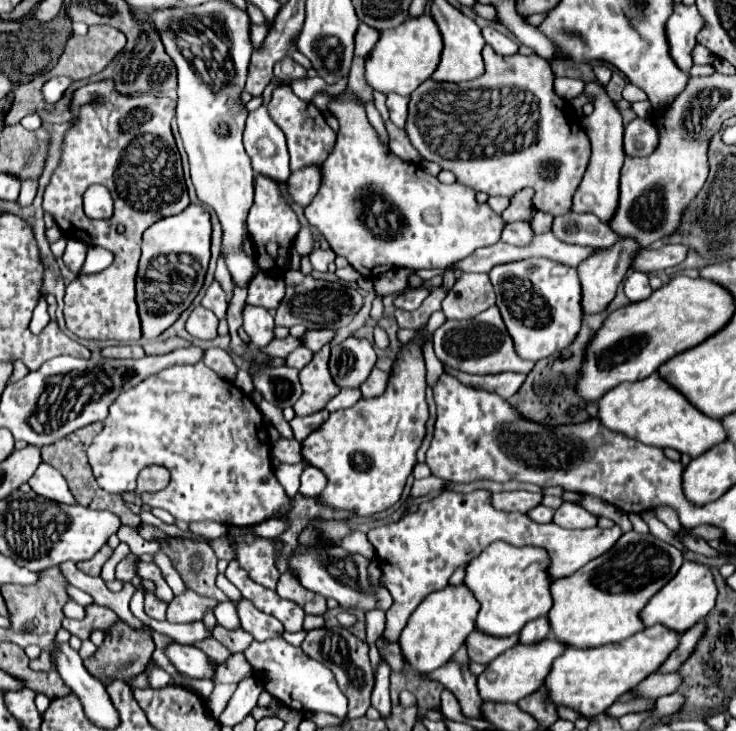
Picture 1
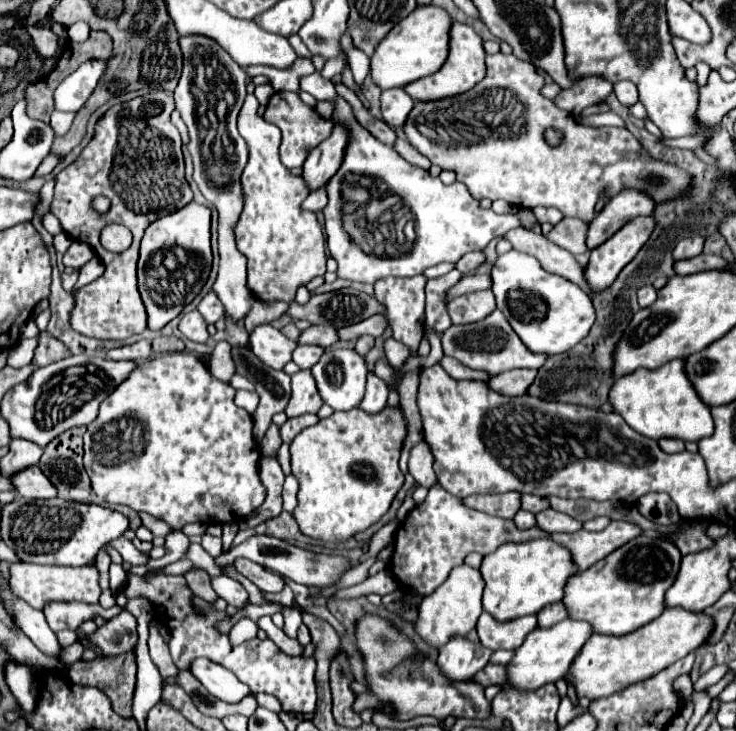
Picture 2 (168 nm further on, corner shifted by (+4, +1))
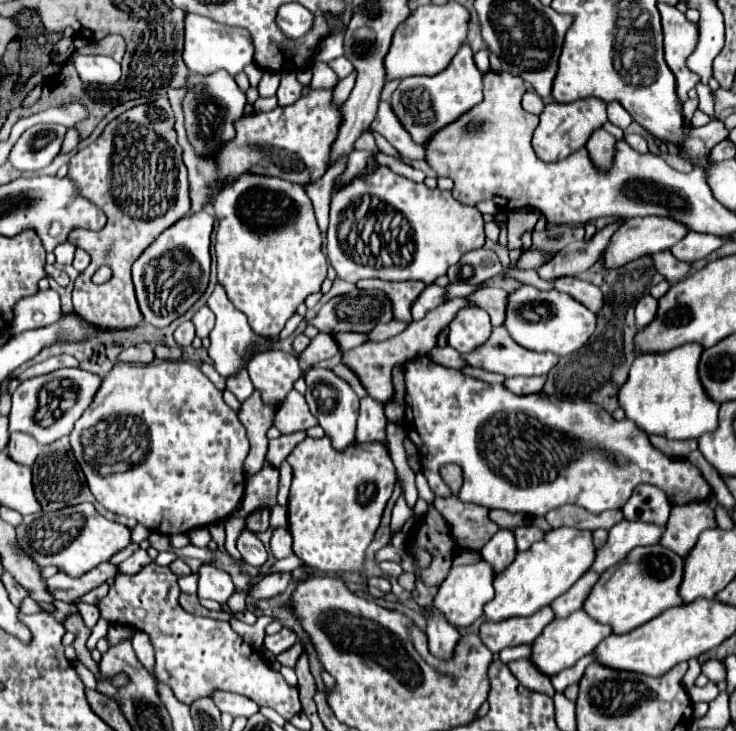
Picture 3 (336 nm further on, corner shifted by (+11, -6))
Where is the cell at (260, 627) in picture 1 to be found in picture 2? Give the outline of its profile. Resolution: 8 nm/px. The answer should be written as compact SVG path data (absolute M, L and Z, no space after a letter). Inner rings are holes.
M221 573L219 577L213 577L213 579L211 579L211 587L213 587L213 591L215 591L219 597L223 597L227 603L231 603L231 605L235 605L235 607L239 607L239 609L243 609L245 603L247 603L247 599L249 599L245 587L243 587L237 579L227 577L227 575L223 575L223 573Z

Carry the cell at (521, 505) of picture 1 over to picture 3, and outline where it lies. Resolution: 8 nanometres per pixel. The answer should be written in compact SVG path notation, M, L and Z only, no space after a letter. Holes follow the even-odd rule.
M436 498L434 506L452 524L456 540L464 550L480 552L484 542L488 542L488 538L500 528L490 520L490 510L484 506L466 504L458 498Z

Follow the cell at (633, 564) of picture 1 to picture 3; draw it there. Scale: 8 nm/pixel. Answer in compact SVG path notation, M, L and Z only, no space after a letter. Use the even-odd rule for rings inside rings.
M660 544L638 546L628 554L628 558L600 574L582 608L596 622L608 624L614 634L626 634L660 616L664 610L682 604L678 596L682 566L684 560Z

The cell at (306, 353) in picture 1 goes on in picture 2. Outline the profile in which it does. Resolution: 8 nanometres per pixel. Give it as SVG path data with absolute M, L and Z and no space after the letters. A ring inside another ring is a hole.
M297 345L297 349L293 351L293 361L301 367L301 369L311 369L319 357L323 355L323 347L319 345Z

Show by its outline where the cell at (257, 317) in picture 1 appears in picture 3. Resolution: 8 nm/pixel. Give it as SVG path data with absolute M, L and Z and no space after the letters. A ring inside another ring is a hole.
M280 348L256 352L248 362L248 374L268 404L280 404L294 380L302 376L296 356Z

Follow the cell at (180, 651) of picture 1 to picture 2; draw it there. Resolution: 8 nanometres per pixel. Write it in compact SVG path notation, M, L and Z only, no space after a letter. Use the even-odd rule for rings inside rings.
M195 659L191 671L205 685L205 689L221 701L239 703L243 697L251 695L251 689L223 665L211 663L207 659Z

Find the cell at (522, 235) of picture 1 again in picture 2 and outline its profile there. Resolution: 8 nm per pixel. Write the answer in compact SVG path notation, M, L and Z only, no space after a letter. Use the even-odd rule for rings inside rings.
M525 229L509 231L505 237L511 241L511 245L517 251L533 255L547 273L565 277L565 279L573 281L575 285L579 285L587 295L591 295L591 289L583 275L583 267L575 261L575 257L569 251L553 245L543 235L537 235L533 231L525 231Z

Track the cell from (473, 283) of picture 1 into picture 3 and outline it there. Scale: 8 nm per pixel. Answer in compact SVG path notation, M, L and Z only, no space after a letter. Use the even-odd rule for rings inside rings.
M464 306L462 310L458 310L448 328L448 344L460 354L466 354L468 350L474 350L488 340L492 324L488 314L478 306Z

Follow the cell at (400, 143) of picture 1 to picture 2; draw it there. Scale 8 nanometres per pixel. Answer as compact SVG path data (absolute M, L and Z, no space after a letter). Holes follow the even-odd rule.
M334 83L334 85L337 93L342 96L343 99L347 99L347 103L351 103L353 115L355 115L355 119L361 123L361 127L365 127L367 131L371 131L371 135L375 135L375 139L379 139L379 141L385 143L385 145L393 145L393 143L395 143L397 135L395 135L395 131L393 131L385 121L375 119L375 117L361 105L361 101L355 97L353 91L349 91L349 89L341 83Z

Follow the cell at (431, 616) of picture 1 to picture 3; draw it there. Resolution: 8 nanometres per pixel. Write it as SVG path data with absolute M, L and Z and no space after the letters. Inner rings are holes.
M484 560L478 564L470 564L470 566L452 566L450 574L446 576L446 580L438 588L434 602L424 606L424 616L428 618L432 614L432 610L438 610L446 616L446 620L452 626L468 628L472 622L476 622L482 616L482 606L494 598L492 576L494 576L494 570Z

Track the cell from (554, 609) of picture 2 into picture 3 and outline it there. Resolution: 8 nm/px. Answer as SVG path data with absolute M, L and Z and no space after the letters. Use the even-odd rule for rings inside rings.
M586 572L580 582L576 582L576 586L572 586L572 590L568 590L568 594L562 594L560 598L556 598L556 602L552 602L552 610L556 618L568 618L572 612L582 608L582 602L586 600L590 588L596 584L598 574Z

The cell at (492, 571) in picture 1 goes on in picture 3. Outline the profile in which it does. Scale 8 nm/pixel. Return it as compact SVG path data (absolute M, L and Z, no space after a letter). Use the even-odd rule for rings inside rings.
M556 528L550 530L544 540L532 544L528 550L518 552L516 558L498 574L494 574L496 596L484 606L488 620L506 620L514 616L532 616L552 600L568 592L578 578L582 578L592 564L594 544L588 530Z

